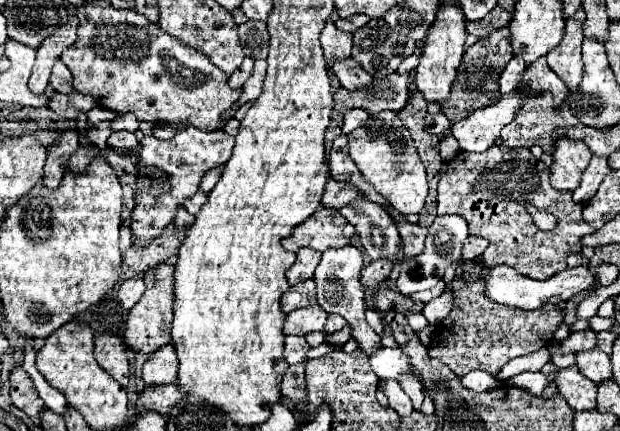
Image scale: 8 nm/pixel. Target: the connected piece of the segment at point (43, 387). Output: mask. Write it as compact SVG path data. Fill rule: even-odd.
M28 350L26 356L24 356L22 368L24 368L24 370L28 372L28 376L32 378L32 382L34 382L34 386L36 386L40 398L44 400L46 408L50 408L50 410L54 410L54 412L58 412L58 414L64 414L64 412L66 412L66 398L62 396L62 392L58 392L56 388L52 388L52 386L44 380L44 376L36 370L34 358L36 358L36 352L34 352L34 350Z

